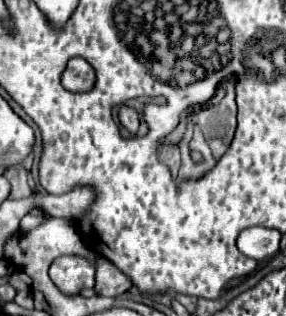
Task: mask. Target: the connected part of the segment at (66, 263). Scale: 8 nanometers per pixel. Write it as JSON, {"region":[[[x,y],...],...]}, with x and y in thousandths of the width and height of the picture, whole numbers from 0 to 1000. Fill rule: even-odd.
{"region":[[[280,807],[203,813],[175,839],[175,883],[224,927],[273,927],[287,908],[329,908],[336,896],[336,839]]]}

